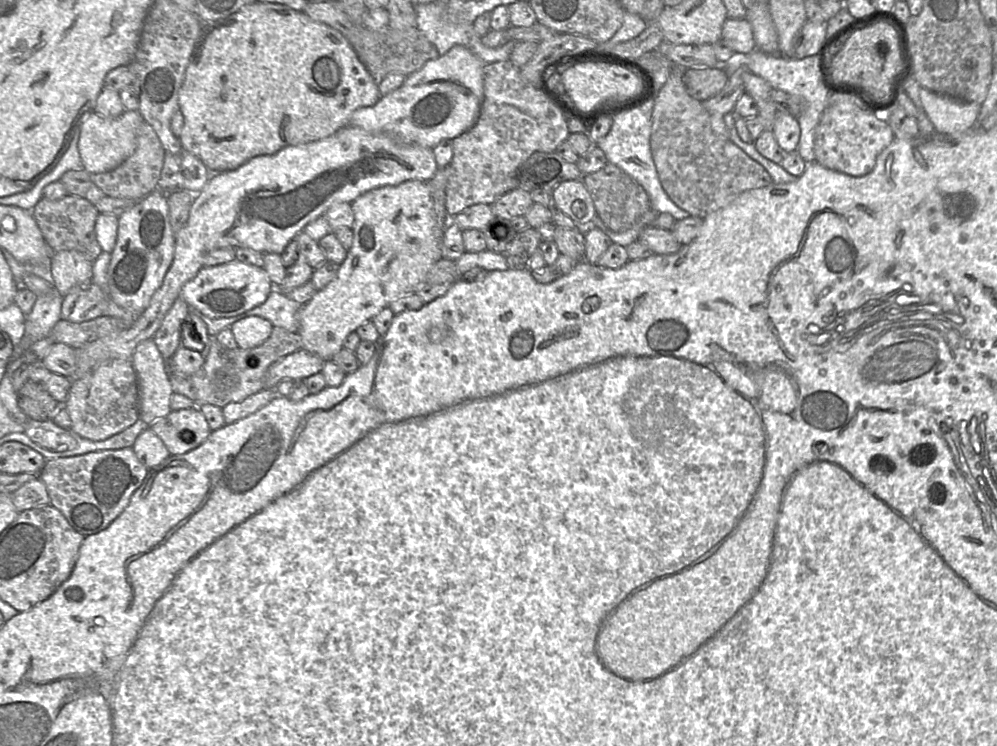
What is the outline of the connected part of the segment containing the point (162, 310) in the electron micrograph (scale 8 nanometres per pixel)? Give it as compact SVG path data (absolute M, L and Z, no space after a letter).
M347 124L324 139L298 146L286 146L272 155L257 156L232 171L212 176L201 192L193 193L195 196L188 220L175 235L172 263L148 307L124 331L76 348L76 367L71 380L82 378L97 365L110 360L132 360L137 344L153 338L165 314L179 297L181 288L203 267L203 257L209 251L217 248L246 247L262 254L281 254L307 224L324 215L332 205L351 203L361 194L384 185L398 185L408 180L428 182L437 169L431 148L407 144L391 135L369 132Z

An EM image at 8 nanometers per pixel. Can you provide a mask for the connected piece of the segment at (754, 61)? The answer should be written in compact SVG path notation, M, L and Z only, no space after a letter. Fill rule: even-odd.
M755 49L745 56L738 56L738 63L750 72L766 80L773 89L802 98L803 111L797 117L800 126L800 138L795 152L807 164L815 162L813 151L815 130L822 112L828 106L828 93L819 73L818 54L798 59L783 55L770 55Z

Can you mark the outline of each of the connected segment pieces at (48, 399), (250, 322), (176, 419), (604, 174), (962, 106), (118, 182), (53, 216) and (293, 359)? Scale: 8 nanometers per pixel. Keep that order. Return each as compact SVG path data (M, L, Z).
M27 381L17 391L18 406L25 416L34 421L52 420L63 406L39 382Z
M250 316L233 323L229 328L238 348L251 349L269 338L273 325L262 317Z
M198 407L172 410L150 424L150 429L172 456L198 447L212 431Z
M608 163L601 170L584 175L582 180L591 195L597 215L608 229L613 232L623 232L635 224L640 225L641 230L646 226L651 226L658 212L651 208L644 188L622 169Z
M921 86L919 92L923 110L937 133L963 135L975 125L981 104L938 94Z
M142 122L137 128L136 138L135 151L121 165L108 172L90 174L95 186L108 197L141 199L158 188L165 150L153 128L146 122Z
M67 194L59 200L42 197L32 208L31 214L51 251L76 251L93 262L102 249L95 236L95 221L98 210L85 197Z
M299 349L268 368L265 389L276 388L284 379L302 380L322 371L325 361L307 350Z

